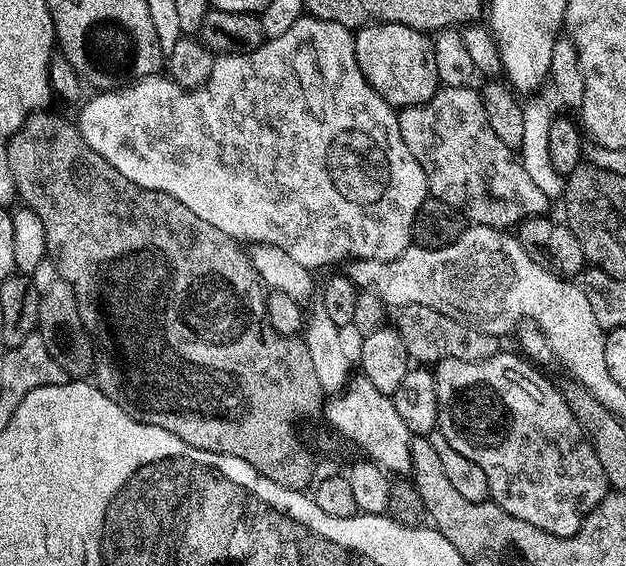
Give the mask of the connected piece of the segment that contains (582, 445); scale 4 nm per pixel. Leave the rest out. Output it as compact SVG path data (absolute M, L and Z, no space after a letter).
M500 352L476 362L441 360L434 363L433 373L437 384L437 416L439 417L437 430L445 436L445 440L449 440L449 444L453 444L453 448L457 448L457 452L461 452L461 456L473 460L473 464L478 464L481 472L485 472L485 477L489 479L490 501L497 503L505 512L509 512L509 516L517 516L517 520L525 520L525 524L533 524L533 528L541 528L553 536L568 538L579 531L581 524L587 518L587 513L597 508L603 497L609 493L605 468L601 468L601 460L597 460L597 452L593 452L587 433L581 428L581 424L577 424L577 416L573 416L569 404L565 404L562 389L558 385L554 386L549 379L543 378L542 372L539 371L542 369L538 365L532 364L518 353L515 354Z

